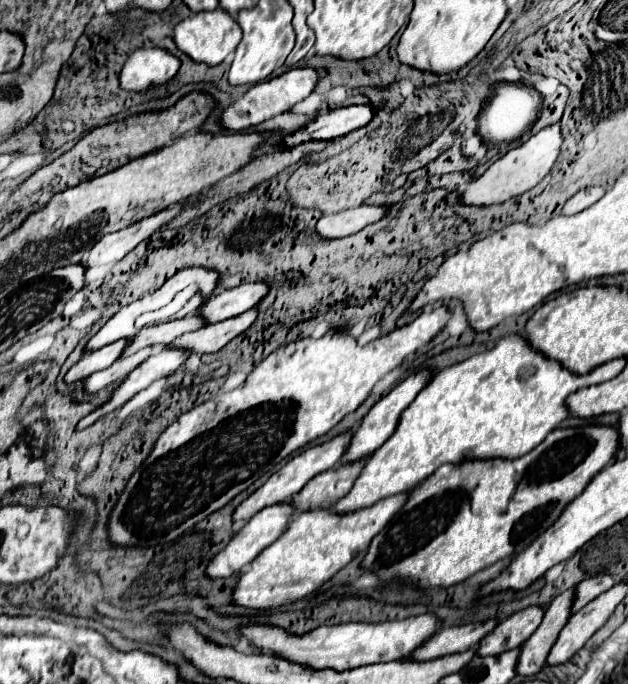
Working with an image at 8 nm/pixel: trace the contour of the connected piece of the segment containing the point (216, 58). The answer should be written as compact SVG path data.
M217 8L215 12L197 12L197 14L181 20L173 28L173 42L177 44L177 48L181 52L185 52L187 56L191 56L193 60L205 62L209 66L223 62L227 58L227 54L235 50L239 40L241 40L239 24L233 20L233 16L229 16L221 8Z

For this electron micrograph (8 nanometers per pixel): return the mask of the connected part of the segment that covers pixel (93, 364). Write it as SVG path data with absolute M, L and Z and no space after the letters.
M117 340L117 342L111 342L111 344L95 350L95 352L85 352L83 358L65 374L65 384L79 382L79 380L91 376L93 372L109 368L119 358L123 346L125 346L125 340Z

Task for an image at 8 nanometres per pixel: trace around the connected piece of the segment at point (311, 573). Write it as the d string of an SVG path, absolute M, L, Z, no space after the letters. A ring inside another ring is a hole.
M403 492L403 496L389 496L387 500L379 500L379 504L373 504L371 508L363 508L363 512L351 512L351 516L335 516L333 506L299 512L291 522L291 528L287 528L283 536L279 536L245 568L235 586L233 602L251 610L269 610L291 604L319 590L359 552L369 548L373 536L389 524L391 516L395 516L399 508L403 508L407 496L409 492Z

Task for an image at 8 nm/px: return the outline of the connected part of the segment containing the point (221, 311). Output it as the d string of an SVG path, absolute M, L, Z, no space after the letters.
M241 284L211 296L211 300L207 300L207 304L203 304L203 308L199 308L197 314L207 316L209 326L253 308L267 292L269 292L267 284Z

